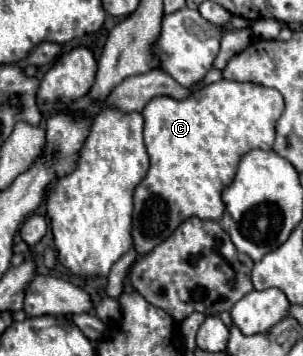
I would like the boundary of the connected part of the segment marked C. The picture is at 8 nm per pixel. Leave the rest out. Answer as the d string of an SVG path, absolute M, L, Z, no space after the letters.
M226 79L182 101L154 97L142 111L150 169L134 191L132 239L136 253L148 255L190 217L218 221L226 211L222 191L232 183L240 157L252 149L272 149L274 125L282 111L284 99L278 91Z

